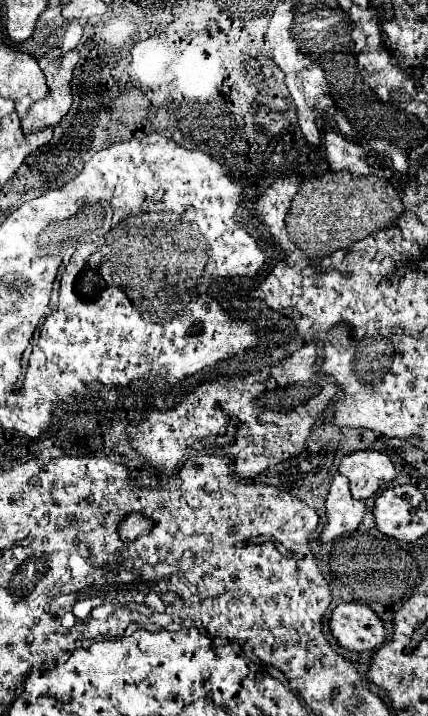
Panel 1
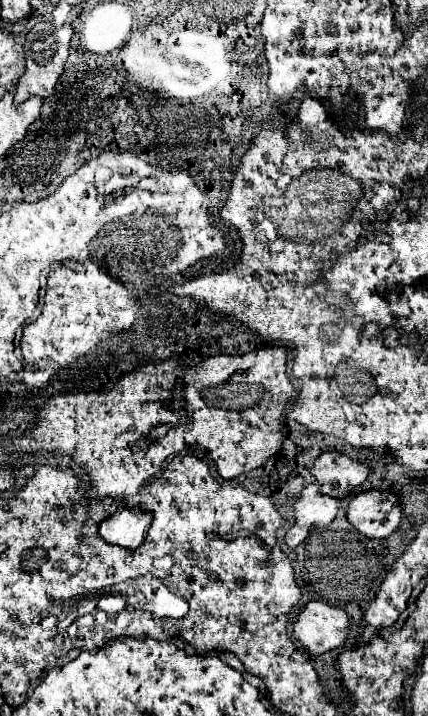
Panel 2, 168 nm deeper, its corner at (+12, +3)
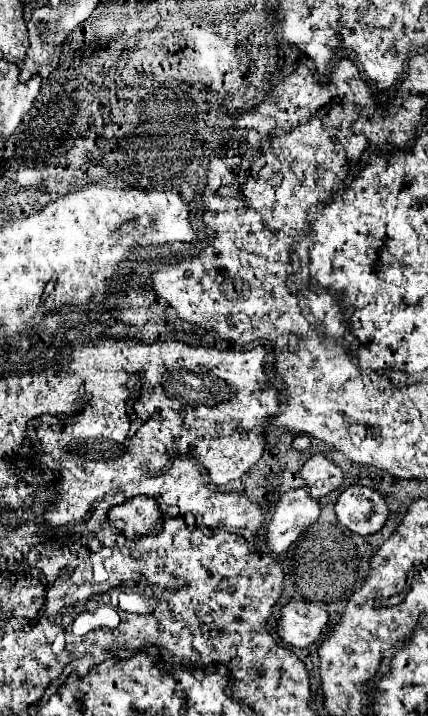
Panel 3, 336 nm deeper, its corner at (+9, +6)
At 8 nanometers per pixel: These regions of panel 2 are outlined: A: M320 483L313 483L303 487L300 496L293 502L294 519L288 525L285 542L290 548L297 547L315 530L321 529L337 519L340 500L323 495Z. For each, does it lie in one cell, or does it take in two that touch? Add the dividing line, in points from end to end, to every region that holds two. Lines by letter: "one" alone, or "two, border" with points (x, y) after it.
A: one

